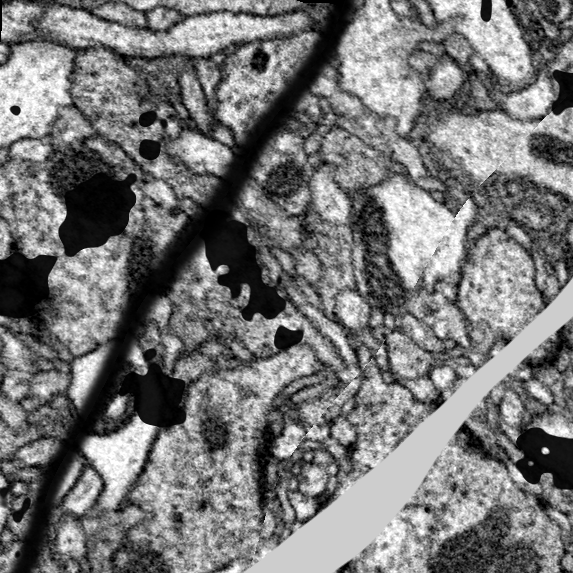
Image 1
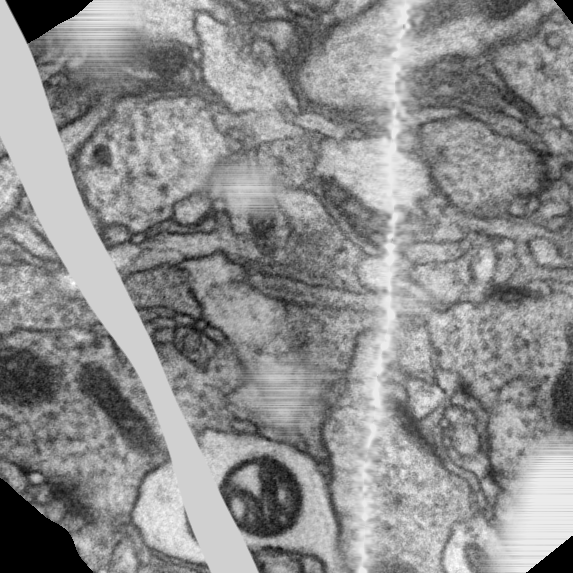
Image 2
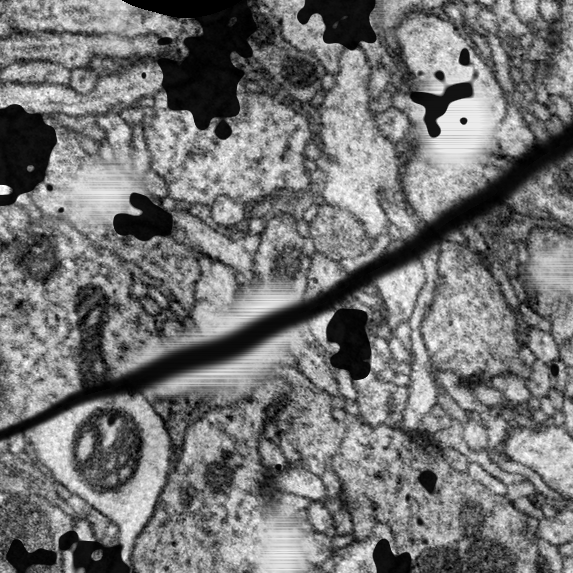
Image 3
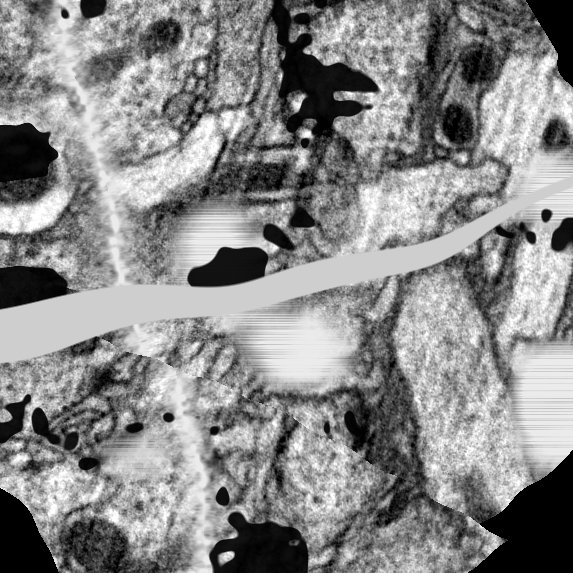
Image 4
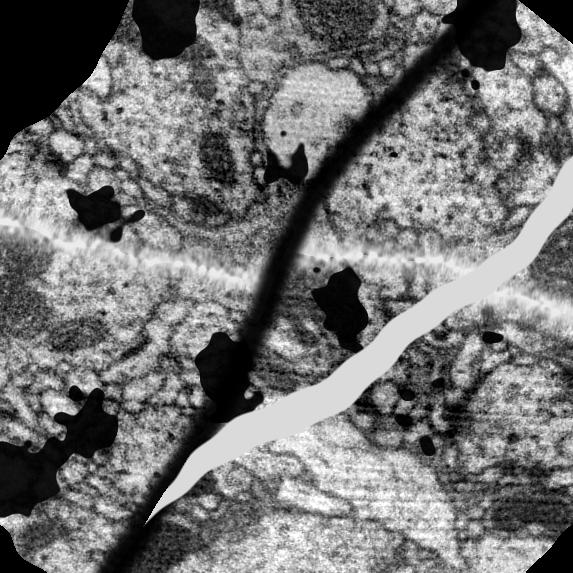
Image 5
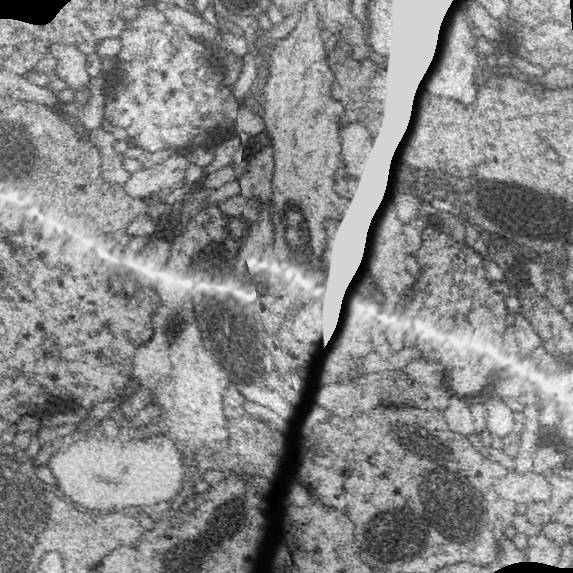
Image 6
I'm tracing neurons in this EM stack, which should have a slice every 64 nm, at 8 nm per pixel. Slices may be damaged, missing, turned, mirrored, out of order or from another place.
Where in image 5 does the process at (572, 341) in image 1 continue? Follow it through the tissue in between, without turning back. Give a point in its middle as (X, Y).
(110, 509)

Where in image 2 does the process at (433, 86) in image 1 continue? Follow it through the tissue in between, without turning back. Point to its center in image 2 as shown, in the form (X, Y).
(279, 33)

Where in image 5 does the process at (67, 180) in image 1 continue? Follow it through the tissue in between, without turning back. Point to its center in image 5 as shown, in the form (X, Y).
(396, 135)

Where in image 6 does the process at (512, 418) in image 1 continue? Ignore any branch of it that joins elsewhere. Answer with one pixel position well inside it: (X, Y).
(459, 417)

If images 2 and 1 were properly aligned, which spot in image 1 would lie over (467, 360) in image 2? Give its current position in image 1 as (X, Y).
(372, 431)

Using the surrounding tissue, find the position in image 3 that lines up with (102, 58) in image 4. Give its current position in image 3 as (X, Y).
(82, 366)

